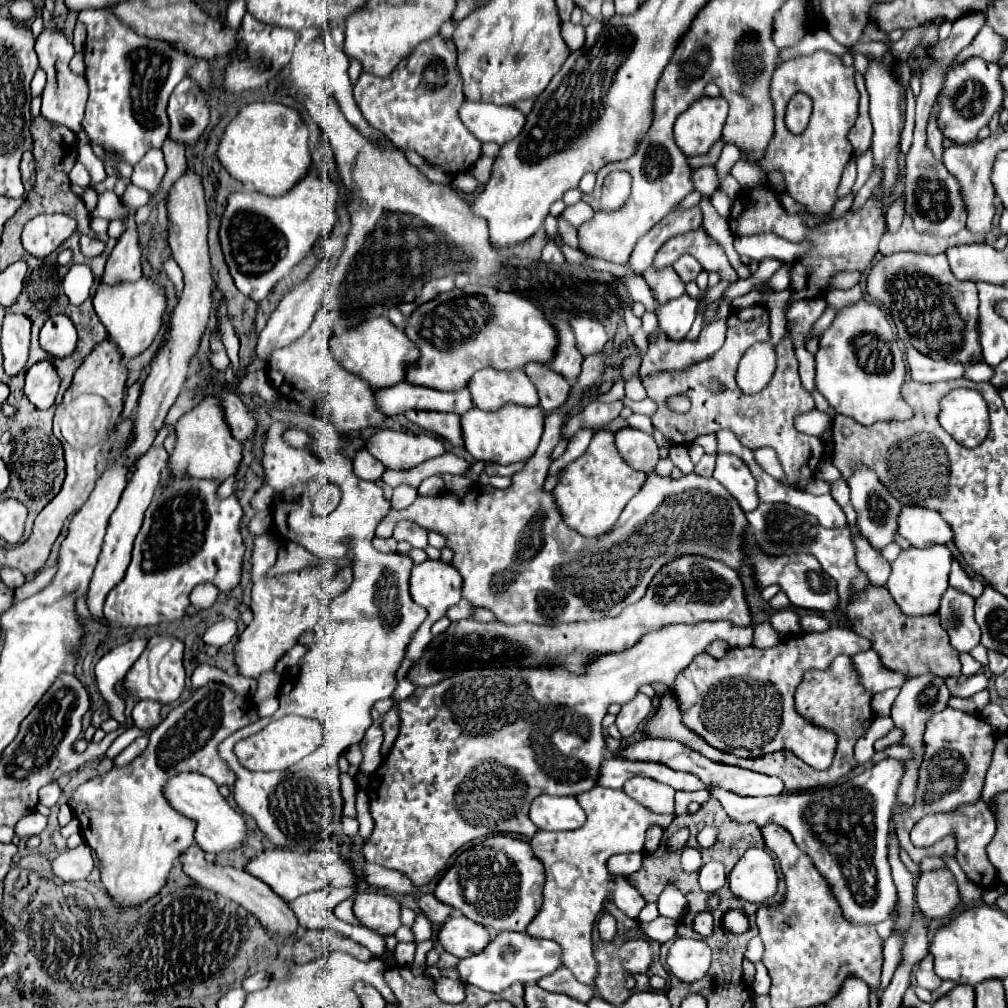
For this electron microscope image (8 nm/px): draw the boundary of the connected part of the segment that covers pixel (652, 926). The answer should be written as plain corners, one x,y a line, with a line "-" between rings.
657,917
649,923
645,921
639,921
639,929
641,929
641,935
649,941
657,941
657,943
667,943
669,939
675,937
675,931
677,931
677,921
673,919
665,919
665,917

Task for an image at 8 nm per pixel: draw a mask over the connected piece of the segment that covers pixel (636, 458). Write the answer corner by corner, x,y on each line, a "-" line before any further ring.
625,427
615,433
615,445
619,455
637,471
649,473
659,461
659,449
655,439
639,429

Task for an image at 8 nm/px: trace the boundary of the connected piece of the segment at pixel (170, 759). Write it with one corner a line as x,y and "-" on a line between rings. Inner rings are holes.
209,683
205,687
199,687
193,691
191,699
185,703
177,705
163,721
161,725
149,735
149,745
147,749
133,759
125,767
113,767
109,773
97,775
83,785
75,789
75,793
69,799
69,807
73,809
75,817
79,819
79,829
87,841
87,845
95,851
99,859
99,871
101,871
101,885
107,889
107,895
113,899
115,907
119,909
133,909
139,907
141,903
149,901
155,897
167,883
167,875
177,863
177,859
193,845
193,831
195,825
193,821
181,817
175,809
171,809
165,801
163,787
167,777
173,773
181,771
197,771
203,773
205,777
211,777
219,787
227,785
233,787
235,775
227,771
225,763
217,755
217,745
235,733
237,729
255,723
257,717
257,707
253,699
239,697
235,695
229,687
219,685
219,683

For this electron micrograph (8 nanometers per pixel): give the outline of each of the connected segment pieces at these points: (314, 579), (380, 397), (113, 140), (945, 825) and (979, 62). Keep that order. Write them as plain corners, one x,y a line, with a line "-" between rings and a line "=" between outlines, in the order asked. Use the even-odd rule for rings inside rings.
267,533
255,537
253,553
251,553
253,621
239,635
239,641
233,647
237,671
239,671
239,675
249,677
249,679
259,679
263,673
273,671
277,661
297,643
297,637
301,633
313,629
319,623
321,613
325,613
325,605
319,603
319,599
315,597
315,591
321,591
323,583
327,583
333,577
333,573
337,571
335,563
325,561
323,567
301,569
295,573
267,579
265,573
275,563
277,551
279,551
279,543
275,543
=
401,381
389,389
373,389
375,405
387,417
405,413
409,409
423,409
423,411
453,411
457,415
465,413
469,405
473,405
467,389
457,391
435,391
429,387
409,385
=
85,9
79,13
79,21
87,27
85,41
85,65
89,83
89,101
83,117
83,129
89,139
109,151
129,165
135,165
151,147
161,147
169,133
167,101
181,79
187,77
189,69
197,59
185,51
179,51
173,43
161,39
149,39
135,33
131,27
121,23
108,9
=
977,801
977,805
963,805
957,809
957,813
937,813
937,815
927,815
911,829
911,841
916,847
931,846
938,841
938,835
955,833
957,837
957,861
961,869
965,871
967,879
981,885
981,887
993,887
997,883
997,871
993,869
989,857
987,857
987,845
991,843
995,835
995,817
989,811
989,807
983,801
=
967,59
967,61
953,61
945,73
941,91
937,93
937,127
945,139
951,139
957,145
973,143
977,131
985,127
991,115
1001,107
1003,101
1003,87
999,83
999,65
989,63
985,59

